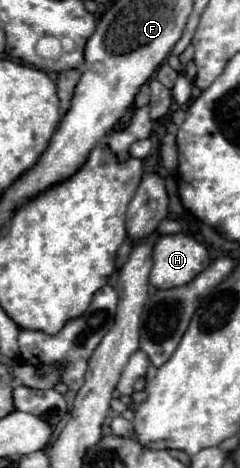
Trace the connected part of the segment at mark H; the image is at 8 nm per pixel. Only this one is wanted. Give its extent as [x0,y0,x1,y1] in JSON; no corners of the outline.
[151,234,209,288]

